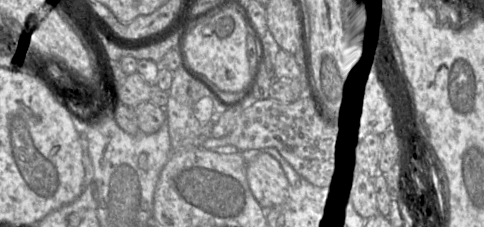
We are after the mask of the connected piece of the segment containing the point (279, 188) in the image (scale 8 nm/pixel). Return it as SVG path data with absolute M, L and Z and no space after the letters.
M264 151L247 164L246 178L263 209L274 208L288 195L289 182L280 163Z

